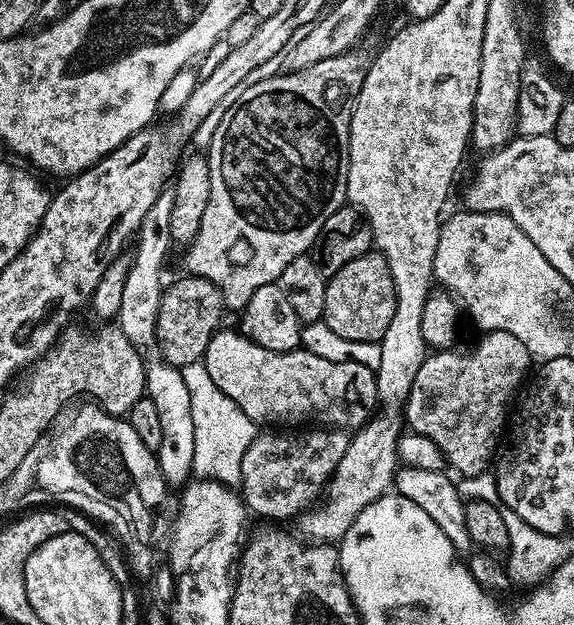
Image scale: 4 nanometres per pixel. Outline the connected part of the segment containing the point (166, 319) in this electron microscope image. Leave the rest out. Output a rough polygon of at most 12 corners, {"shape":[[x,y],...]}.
{"shape":[[213,283],[164,289],[155,329],[163,361],[202,359],[225,315]]}

